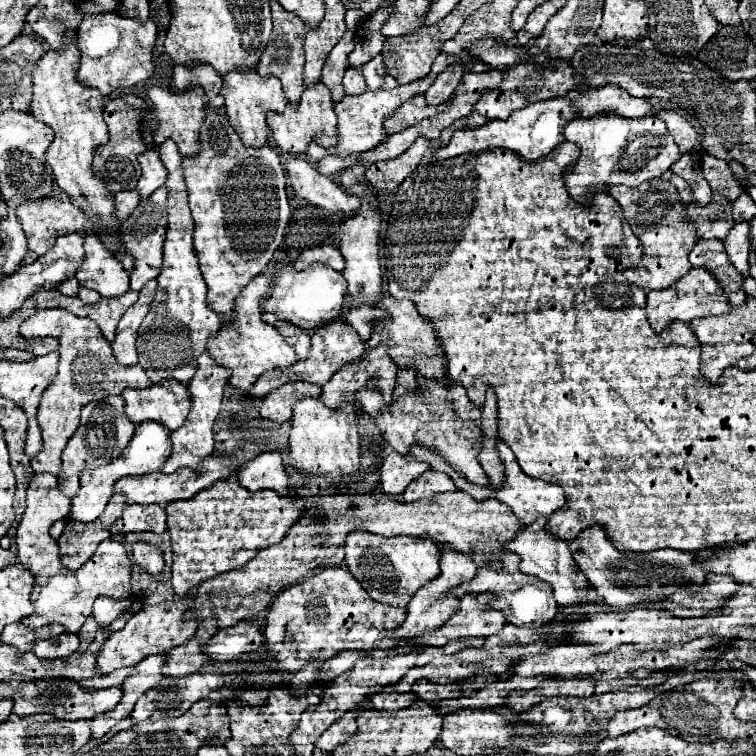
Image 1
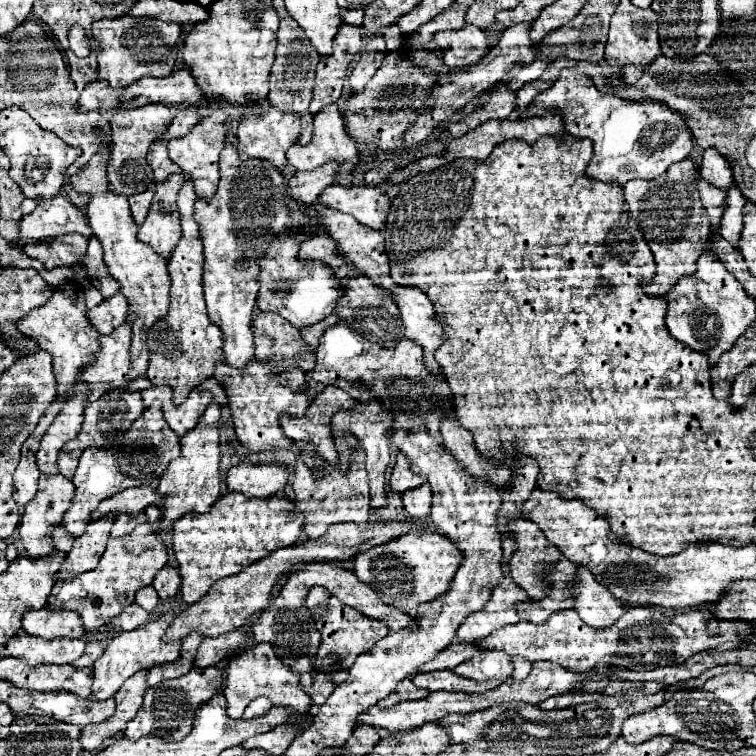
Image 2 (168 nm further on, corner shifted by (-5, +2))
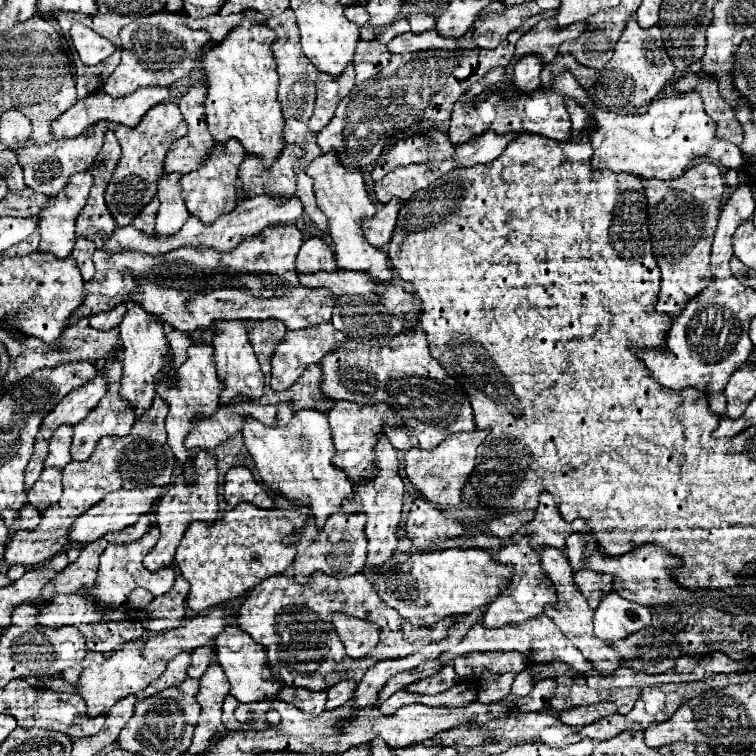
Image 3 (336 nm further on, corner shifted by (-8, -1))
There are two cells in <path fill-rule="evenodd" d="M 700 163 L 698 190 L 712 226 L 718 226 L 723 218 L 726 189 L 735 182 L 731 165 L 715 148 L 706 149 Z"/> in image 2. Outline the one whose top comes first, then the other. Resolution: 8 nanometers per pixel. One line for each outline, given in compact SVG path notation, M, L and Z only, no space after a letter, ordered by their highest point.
M715 148L706 149L700 163L700 178L719 189L729 189L735 182L731 165Z
M700 178L698 181L700 199L707 210L712 226L718 226L723 218L726 190L715 187L706 179Z

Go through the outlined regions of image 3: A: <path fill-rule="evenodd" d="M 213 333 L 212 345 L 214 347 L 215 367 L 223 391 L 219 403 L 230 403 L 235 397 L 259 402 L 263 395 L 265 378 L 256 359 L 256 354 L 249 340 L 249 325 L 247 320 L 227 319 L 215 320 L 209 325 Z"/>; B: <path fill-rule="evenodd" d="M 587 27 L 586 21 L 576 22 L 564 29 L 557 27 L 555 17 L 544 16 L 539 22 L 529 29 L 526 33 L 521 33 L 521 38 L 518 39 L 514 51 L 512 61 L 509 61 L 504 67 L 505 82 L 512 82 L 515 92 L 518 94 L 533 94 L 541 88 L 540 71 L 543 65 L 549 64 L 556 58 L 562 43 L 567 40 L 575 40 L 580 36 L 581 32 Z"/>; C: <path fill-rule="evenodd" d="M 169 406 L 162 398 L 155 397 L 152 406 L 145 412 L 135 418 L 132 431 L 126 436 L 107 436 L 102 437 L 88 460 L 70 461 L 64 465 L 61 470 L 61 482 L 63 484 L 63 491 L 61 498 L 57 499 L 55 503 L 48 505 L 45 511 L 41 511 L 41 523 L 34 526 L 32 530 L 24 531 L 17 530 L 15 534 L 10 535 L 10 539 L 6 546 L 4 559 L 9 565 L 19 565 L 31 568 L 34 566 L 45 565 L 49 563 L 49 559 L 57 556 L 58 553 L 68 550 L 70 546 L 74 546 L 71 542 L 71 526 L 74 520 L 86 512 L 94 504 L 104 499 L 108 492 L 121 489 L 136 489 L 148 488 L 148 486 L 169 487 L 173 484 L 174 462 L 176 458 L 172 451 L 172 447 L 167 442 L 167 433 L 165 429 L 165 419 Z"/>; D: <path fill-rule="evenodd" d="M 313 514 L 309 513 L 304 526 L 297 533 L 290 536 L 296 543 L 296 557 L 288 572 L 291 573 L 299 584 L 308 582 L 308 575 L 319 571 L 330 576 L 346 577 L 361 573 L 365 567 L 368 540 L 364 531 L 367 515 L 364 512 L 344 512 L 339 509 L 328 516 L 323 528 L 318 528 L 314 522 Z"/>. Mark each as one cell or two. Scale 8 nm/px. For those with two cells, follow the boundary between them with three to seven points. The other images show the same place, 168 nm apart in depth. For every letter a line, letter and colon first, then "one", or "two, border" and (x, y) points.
A: one
B: two, border (542, 65), (534, 55), (525, 55), (514, 65), (512, 81)
C: one
D: one

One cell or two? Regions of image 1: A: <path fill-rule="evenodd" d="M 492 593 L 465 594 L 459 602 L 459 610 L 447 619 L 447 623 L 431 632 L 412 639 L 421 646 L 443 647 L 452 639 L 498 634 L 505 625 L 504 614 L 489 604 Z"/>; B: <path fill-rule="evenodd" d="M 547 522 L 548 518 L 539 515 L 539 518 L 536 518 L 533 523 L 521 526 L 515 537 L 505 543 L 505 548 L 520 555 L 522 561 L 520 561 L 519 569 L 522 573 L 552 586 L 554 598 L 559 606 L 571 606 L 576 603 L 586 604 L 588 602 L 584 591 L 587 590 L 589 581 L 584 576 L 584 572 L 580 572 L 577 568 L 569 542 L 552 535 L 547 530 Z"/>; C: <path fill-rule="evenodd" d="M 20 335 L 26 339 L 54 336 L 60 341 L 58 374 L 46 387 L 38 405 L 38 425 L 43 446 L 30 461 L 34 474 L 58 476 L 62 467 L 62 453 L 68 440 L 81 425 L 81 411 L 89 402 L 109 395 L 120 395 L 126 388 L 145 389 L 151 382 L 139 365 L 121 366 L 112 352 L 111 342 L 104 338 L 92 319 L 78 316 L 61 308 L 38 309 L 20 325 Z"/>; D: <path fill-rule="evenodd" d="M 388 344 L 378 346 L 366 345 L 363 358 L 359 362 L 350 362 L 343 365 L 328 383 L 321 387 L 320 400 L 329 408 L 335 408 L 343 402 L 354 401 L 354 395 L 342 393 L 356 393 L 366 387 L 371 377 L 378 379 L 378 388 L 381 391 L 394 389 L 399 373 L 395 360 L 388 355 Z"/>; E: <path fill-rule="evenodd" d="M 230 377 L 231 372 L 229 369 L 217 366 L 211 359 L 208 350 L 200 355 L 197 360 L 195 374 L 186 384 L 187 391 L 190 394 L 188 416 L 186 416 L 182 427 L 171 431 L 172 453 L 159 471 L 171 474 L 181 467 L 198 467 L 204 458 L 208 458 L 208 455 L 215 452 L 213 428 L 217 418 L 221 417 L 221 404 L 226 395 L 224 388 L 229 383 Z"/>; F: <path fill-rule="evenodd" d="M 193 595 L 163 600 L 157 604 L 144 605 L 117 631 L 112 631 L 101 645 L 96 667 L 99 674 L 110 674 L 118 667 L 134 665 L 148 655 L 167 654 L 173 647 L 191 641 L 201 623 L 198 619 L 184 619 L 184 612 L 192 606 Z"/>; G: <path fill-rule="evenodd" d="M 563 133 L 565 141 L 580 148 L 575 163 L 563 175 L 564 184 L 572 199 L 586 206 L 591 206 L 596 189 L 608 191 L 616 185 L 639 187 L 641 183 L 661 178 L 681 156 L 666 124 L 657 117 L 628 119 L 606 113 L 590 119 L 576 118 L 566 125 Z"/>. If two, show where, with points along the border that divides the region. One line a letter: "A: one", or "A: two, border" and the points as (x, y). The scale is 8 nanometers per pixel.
A: one
B: one
C: one
D: one
E: one
F: one
G: one

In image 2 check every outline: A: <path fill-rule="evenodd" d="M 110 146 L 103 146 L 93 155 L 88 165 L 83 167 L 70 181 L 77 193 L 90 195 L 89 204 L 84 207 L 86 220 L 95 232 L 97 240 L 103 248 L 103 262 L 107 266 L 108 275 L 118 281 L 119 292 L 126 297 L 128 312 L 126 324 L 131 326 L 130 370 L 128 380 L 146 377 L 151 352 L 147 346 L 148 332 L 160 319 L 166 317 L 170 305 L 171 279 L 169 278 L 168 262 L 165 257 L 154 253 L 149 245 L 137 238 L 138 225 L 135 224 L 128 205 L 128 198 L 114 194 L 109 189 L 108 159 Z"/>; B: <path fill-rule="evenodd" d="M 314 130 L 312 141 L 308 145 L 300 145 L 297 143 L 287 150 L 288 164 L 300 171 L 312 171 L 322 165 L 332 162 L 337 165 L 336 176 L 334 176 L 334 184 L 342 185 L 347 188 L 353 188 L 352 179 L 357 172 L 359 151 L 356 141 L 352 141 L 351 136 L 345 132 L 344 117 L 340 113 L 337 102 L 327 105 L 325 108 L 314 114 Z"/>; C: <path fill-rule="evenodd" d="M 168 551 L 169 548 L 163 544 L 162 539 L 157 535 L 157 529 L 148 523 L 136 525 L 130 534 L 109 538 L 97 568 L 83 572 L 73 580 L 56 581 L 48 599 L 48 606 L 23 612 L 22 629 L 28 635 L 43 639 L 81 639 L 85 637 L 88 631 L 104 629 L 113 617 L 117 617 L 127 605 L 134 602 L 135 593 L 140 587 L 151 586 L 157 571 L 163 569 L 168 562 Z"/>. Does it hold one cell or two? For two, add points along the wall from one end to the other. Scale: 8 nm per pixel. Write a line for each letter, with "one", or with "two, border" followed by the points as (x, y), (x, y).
A: one
B: one
C: two, border (47, 606), (51, 608), (69, 608), (77, 612), (81, 623), (88, 630)

